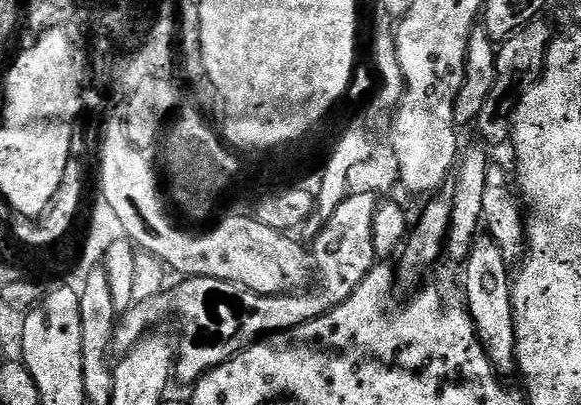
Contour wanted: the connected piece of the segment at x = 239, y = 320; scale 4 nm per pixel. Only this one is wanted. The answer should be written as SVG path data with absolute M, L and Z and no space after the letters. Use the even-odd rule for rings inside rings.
M351 193L341 203L339 210L331 214L323 230L312 237L311 259L317 285L314 283L292 294L261 296L242 284L227 282L223 278L191 276L180 281L181 285L170 294L169 300L165 300L164 295L155 296L134 303L132 308L125 311L129 315L129 340L140 340L154 327L152 324L156 320L163 319L168 312L174 312L181 319L181 340L179 336L175 344L173 374L178 381L196 382L250 344L279 332L290 332L327 314L335 306L347 302L363 278L367 278L374 264L378 263L379 257L371 234L378 203L374 193Z

